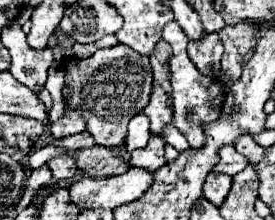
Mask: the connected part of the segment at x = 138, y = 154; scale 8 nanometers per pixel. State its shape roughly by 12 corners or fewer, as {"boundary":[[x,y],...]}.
{"boundary":[[151,135],[145,149],[131,153],[131,165],[157,171],[167,163],[165,141]]}

